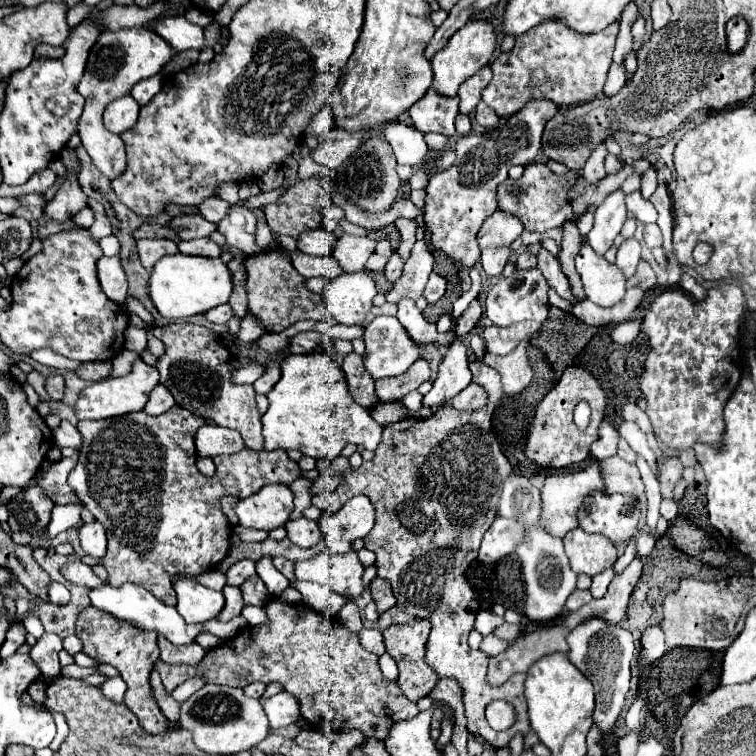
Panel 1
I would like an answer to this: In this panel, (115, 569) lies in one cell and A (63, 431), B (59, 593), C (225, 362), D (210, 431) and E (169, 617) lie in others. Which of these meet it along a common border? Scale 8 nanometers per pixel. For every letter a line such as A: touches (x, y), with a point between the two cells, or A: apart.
A: touches (81, 437)
B: apart
C: touches (193, 412)
D: touches (194, 438)
E: touches (144, 589)

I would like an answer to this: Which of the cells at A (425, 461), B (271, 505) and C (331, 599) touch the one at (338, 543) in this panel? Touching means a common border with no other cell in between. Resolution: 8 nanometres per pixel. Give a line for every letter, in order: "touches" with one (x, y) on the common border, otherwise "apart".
A: touches (372, 505)
B: apart
C: apart

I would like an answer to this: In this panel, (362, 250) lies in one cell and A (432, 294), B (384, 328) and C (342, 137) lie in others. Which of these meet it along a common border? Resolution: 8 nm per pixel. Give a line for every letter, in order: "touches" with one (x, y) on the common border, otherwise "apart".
A: apart
B: apart
C: apart

